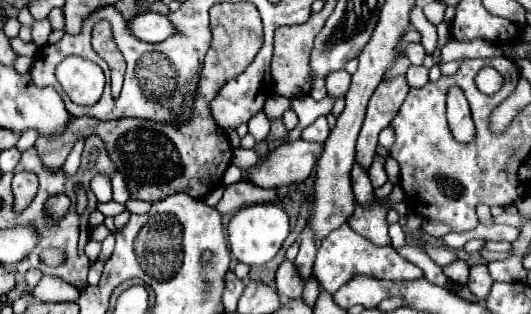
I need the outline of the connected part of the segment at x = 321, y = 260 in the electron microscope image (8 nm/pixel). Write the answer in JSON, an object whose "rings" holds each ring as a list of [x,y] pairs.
{"rings":[[[341,225],[337,231],[329,235],[329,239],[325,239],[325,243],[321,243],[313,265],[313,277],[321,283],[321,287],[327,293],[333,295],[339,291],[339,287],[349,283],[349,279],[357,275],[381,280],[414,280],[422,277],[423,271],[407,259],[401,259],[393,251],[393,247],[375,247],[371,241],[351,231],[349,225]]]}

